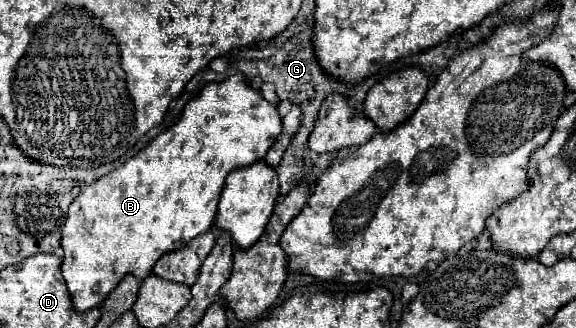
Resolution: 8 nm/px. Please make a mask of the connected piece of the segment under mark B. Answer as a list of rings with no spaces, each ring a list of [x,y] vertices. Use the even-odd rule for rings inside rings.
[[[238,72],[222,82],[206,84],[200,96],[184,106],[178,124],[148,142],[148,146],[120,168],[98,178],[92,186],[86,186],[70,204],[60,242],[64,248],[62,276],[72,294],[74,308],[84,312],[100,306],[128,272],[144,280],[162,254],[178,250],[198,234],[208,232],[216,218],[218,200],[228,172],[262,160],[280,132],[282,116],[278,104],[264,100],[260,90],[252,88],[244,80],[244,74]]]

